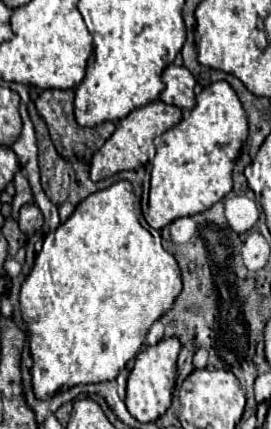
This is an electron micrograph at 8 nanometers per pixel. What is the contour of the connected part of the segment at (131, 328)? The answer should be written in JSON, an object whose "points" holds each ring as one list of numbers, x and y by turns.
{"points":[[145,164,140,168,145,168,141,196,135,194,127,180,115,182,113,186,105,186,105,190,87,196,67,222,59,224,59,228,51,234,52,242,47,242,49,239,45,238,33,270,21,286,19,309,29,330,33,390,41,400,77,384,115,380,119,370,125,368,125,364,143,348,151,324,173,306,181,292,181,272,177,260,163,248,160,232,147,224,141,210,148,206,151,166]]}

